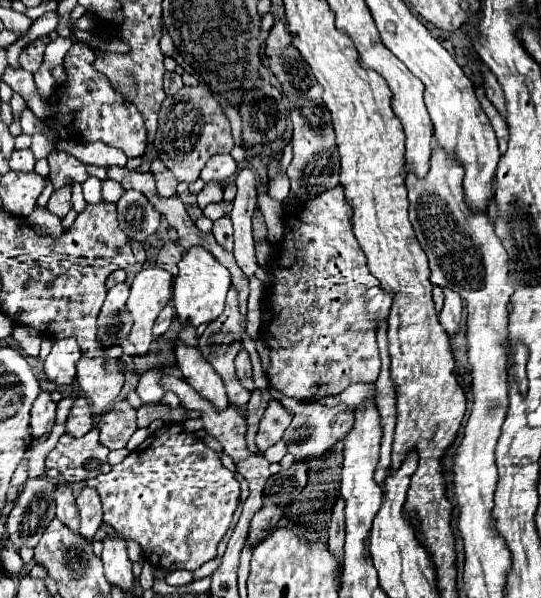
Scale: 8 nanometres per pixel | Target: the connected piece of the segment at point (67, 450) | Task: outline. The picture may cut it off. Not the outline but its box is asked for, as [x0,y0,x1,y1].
[45,428,111,484]

